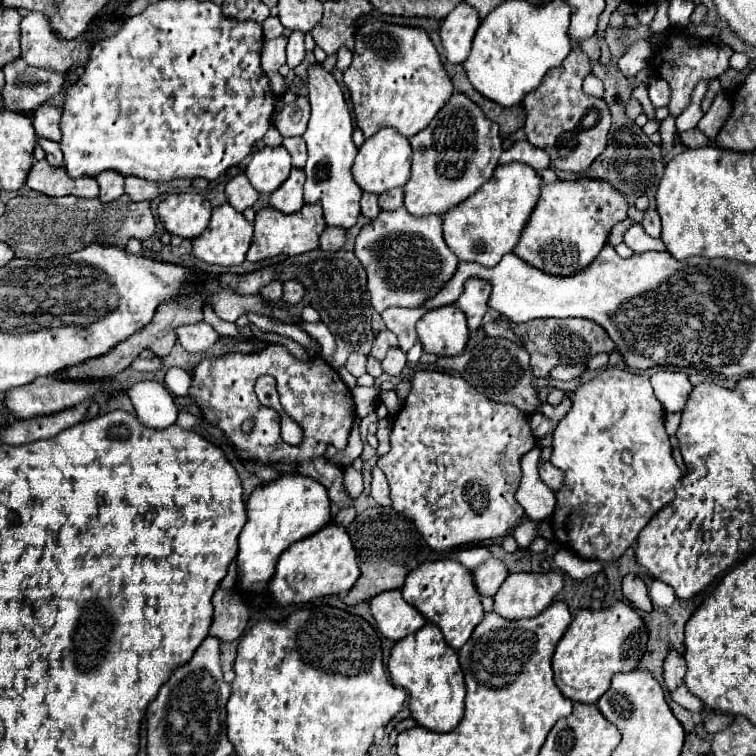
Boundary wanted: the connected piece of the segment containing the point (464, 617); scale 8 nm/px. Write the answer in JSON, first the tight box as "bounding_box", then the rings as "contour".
{"bounding_box":[402,558,484,652],"contour":[[[450,558],[424,562],[414,568],[406,576],[406,582],[402,586],[402,598],[406,598],[406,602],[412,604],[424,618],[440,626],[446,644],[456,652],[470,638],[474,626],[482,620],[484,614],[478,590],[474,590],[474,584],[470,582],[470,572]]]}

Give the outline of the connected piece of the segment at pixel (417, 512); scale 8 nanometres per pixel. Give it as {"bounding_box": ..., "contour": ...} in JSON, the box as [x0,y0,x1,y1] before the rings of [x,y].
{"bounding_box":[378,370,536,552],"contour":[[[436,370],[416,372],[404,408],[394,420],[390,446],[390,452],[378,460],[378,468],[388,478],[392,508],[406,514],[406,518],[416,524],[430,548],[446,552],[476,540],[506,536],[508,530],[512,530],[512,526],[524,516],[514,492],[522,476],[520,458],[536,446],[528,416],[516,406],[486,400],[462,376]]]}

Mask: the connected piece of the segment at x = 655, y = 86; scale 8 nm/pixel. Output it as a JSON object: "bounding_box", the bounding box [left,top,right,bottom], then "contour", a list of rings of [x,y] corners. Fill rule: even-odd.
{"bounding_box":[648,76,670,108],"contour":[[[652,76],[652,78],[650,78],[648,92],[650,92],[650,100],[652,100],[654,108],[668,106],[668,100],[670,100],[670,86],[668,86],[666,80]]]}

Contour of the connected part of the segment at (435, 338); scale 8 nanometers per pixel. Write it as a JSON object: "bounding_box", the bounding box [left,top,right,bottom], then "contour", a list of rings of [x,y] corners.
{"bounding_box":[416,306,470,356],"contour":[[[456,306],[428,310],[416,322],[416,332],[418,332],[418,340],[424,346],[424,352],[436,356],[460,354],[470,334],[466,326],[466,316]]]}

